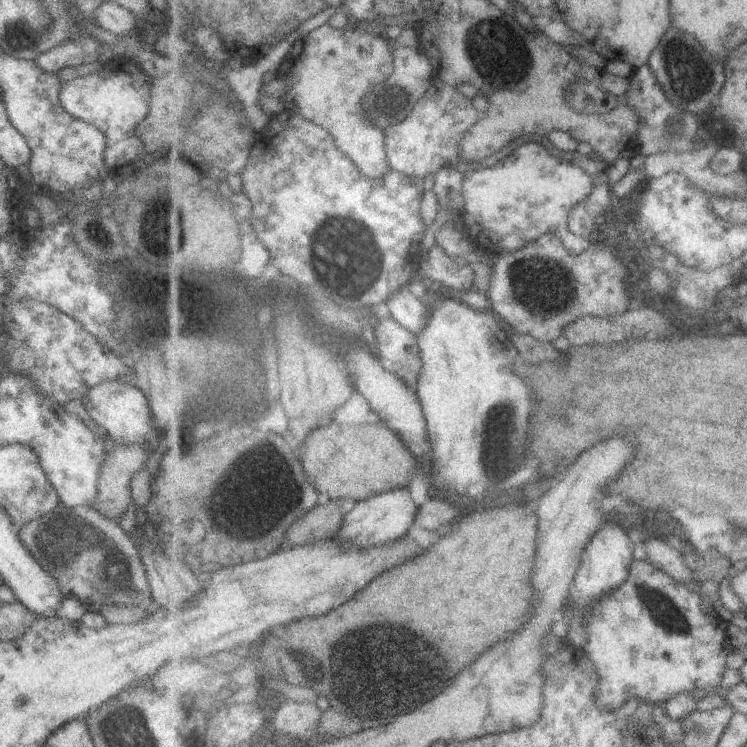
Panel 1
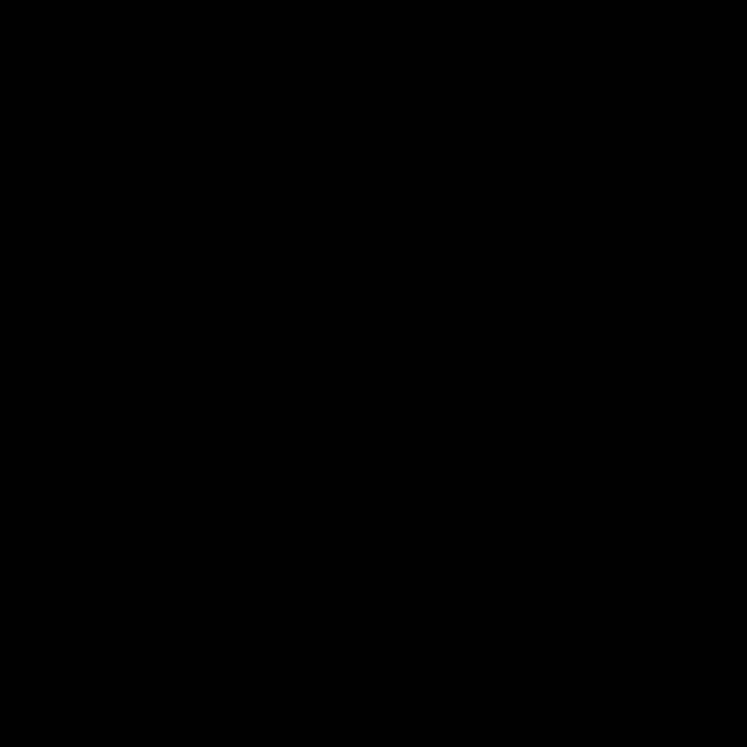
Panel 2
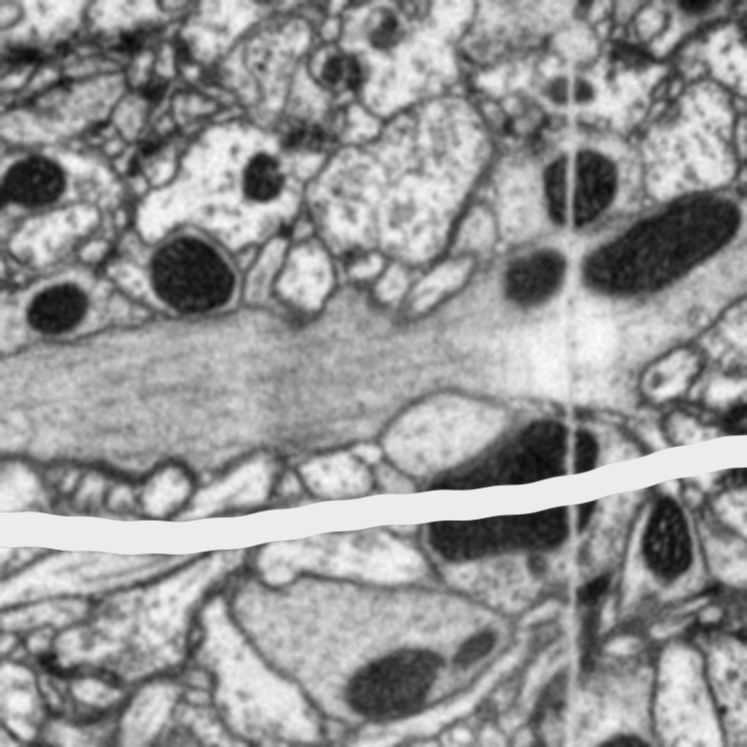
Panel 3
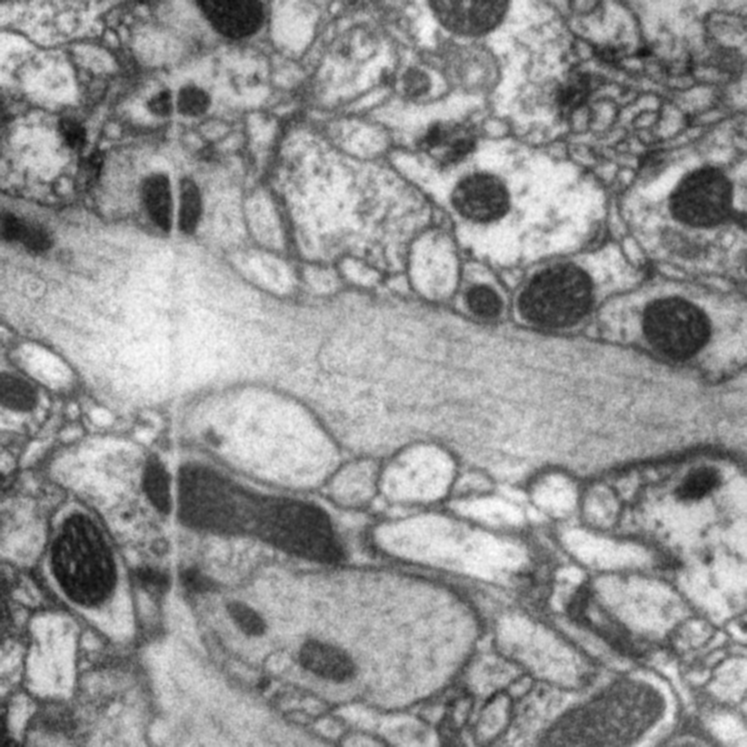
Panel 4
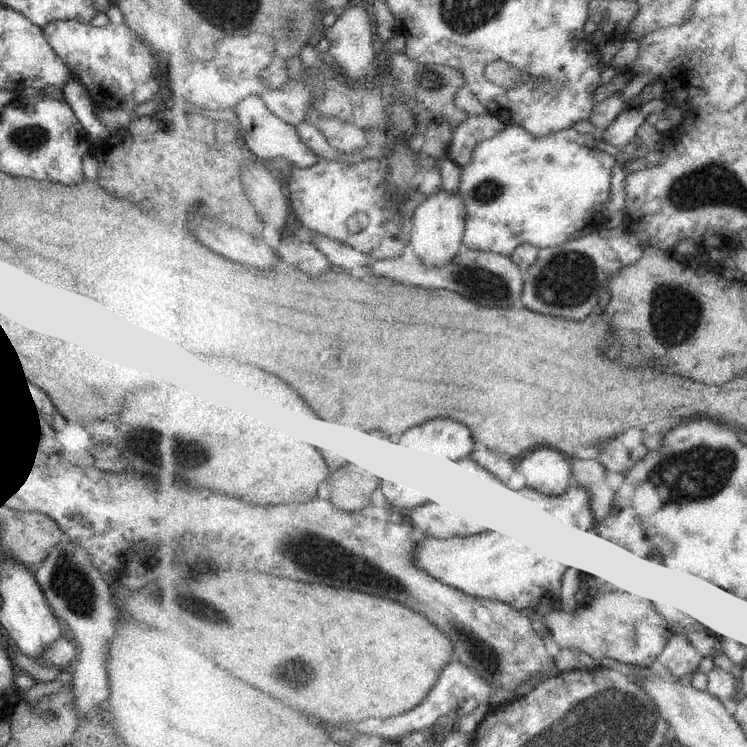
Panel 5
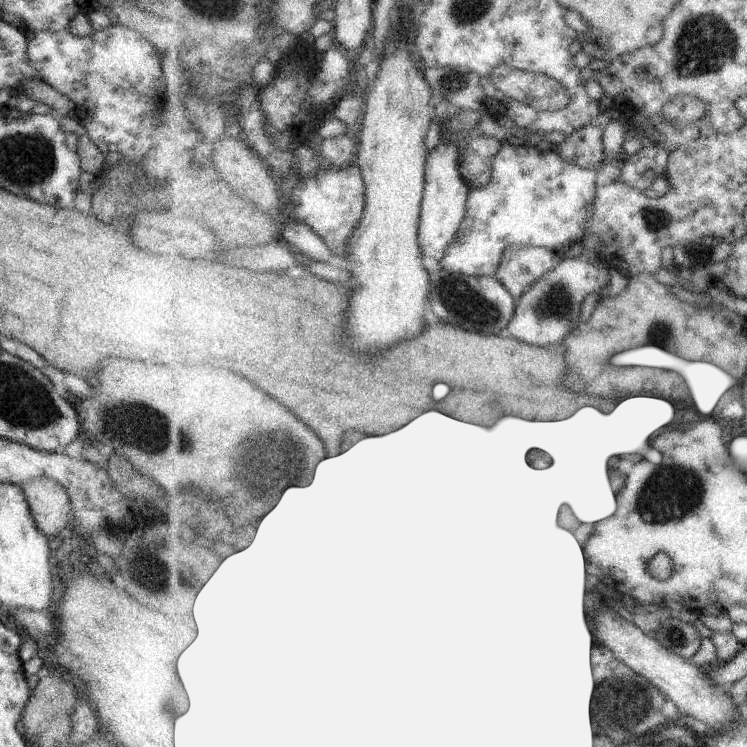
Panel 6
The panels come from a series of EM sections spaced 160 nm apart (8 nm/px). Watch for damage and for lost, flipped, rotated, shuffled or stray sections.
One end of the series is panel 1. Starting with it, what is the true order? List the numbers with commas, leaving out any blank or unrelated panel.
1, 3, 4, 5, 6

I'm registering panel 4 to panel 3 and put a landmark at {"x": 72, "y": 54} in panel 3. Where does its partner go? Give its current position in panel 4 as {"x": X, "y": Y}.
{"x": 673, "y": 69}

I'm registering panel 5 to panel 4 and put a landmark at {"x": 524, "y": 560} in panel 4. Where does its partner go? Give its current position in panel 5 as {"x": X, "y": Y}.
{"x": 516, "y": 577}

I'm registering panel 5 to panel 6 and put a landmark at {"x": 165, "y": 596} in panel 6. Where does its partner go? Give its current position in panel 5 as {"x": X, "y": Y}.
{"x": 158, "y": 611}

